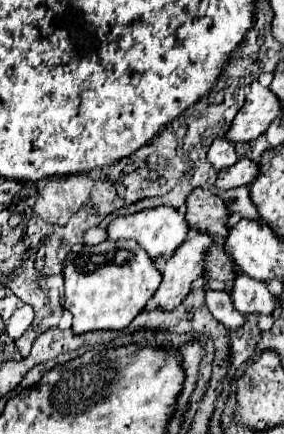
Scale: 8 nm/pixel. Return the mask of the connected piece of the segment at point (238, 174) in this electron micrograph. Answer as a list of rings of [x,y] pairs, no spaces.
[[[239,159],[235,165],[219,171],[215,187],[217,189],[233,189],[233,187],[241,187],[241,185],[251,185],[257,179],[257,173],[259,173],[257,163]]]

